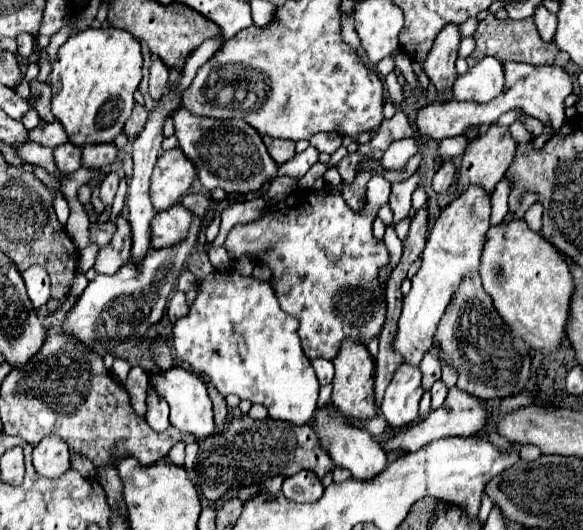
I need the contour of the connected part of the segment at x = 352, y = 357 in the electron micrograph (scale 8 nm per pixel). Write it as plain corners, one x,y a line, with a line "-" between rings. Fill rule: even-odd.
345,339
341,345
341,351
333,359
333,365
335,365
335,379
333,379
331,403
349,419
357,419
357,421
373,419
379,413
377,405
375,405
375,395
373,395
375,361
369,355
367,347
361,343
353,343
353,341

